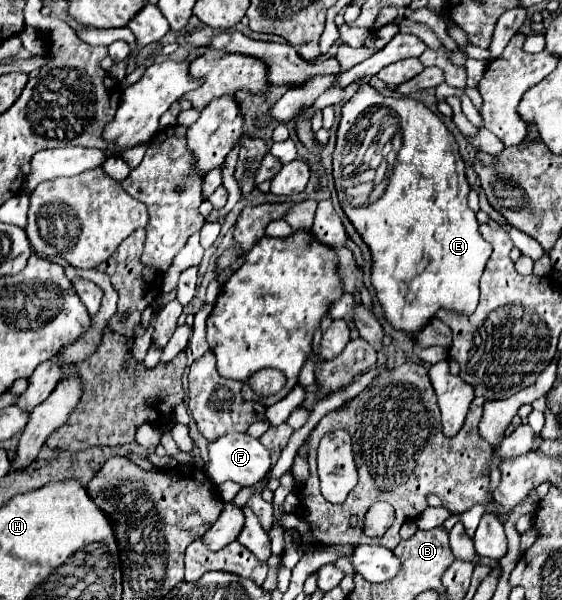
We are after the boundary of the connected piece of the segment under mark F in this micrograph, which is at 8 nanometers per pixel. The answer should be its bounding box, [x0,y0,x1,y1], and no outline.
[205,434,271,486]

